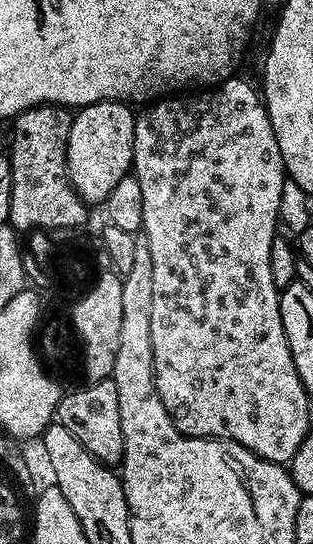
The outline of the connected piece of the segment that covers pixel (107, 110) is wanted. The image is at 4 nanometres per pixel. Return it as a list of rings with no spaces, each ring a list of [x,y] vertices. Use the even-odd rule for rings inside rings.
[[[97,102],[91,106],[83,106],[70,119],[68,132],[68,152],[66,153],[66,167],[68,177],[74,186],[74,191],[87,204],[105,203],[106,197],[124,180],[124,176],[131,173],[134,165],[134,120],[135,111],[124,102]]]

